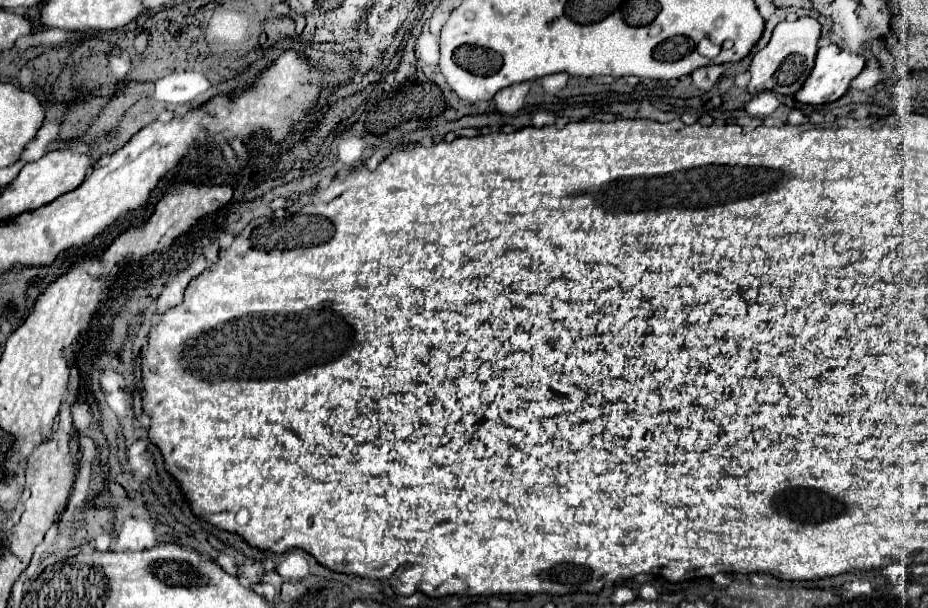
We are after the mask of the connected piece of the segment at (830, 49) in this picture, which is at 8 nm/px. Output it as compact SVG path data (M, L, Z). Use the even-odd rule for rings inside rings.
M837 44L819 48L815 68L795 96L803 104L829 104L845 96L849 84L865 68L865 58Z

